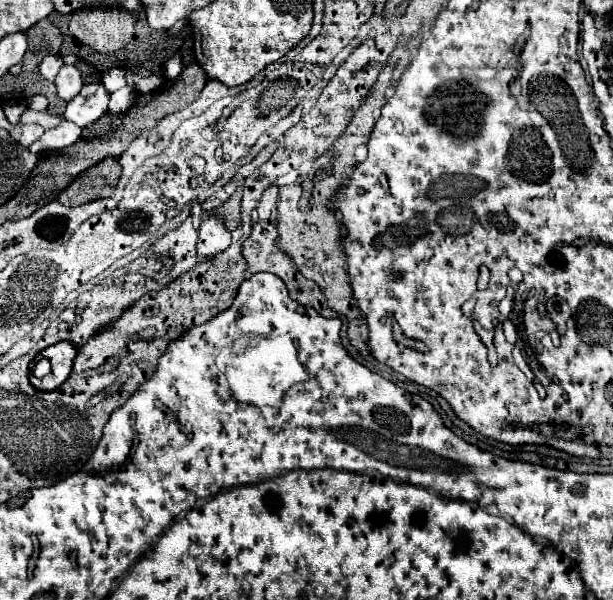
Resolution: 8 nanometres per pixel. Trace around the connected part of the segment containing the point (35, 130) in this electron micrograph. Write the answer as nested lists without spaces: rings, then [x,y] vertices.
[[[21,125],[21,145],[29,147],[33,141],[37,141],[43,135],[43,127],[41,125]]]

